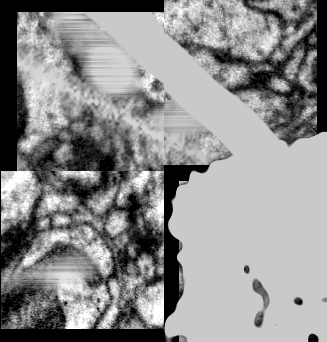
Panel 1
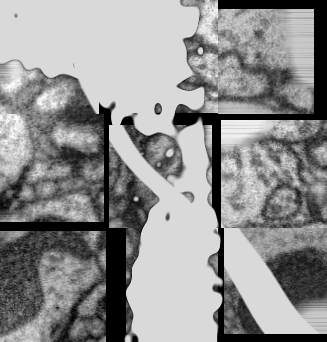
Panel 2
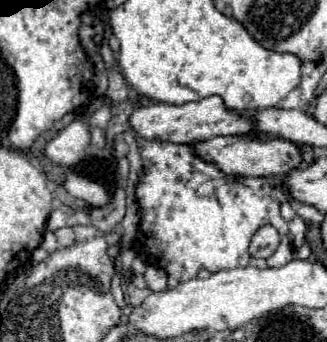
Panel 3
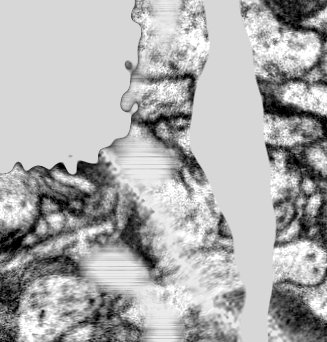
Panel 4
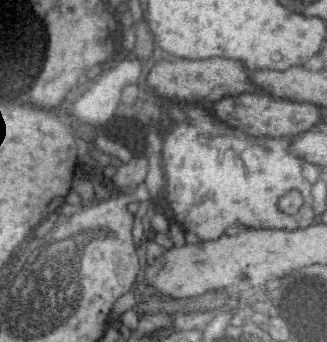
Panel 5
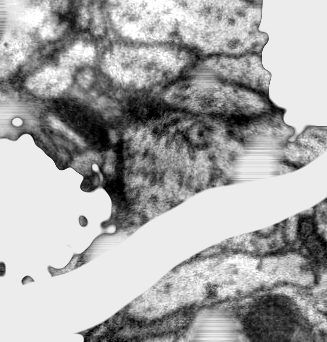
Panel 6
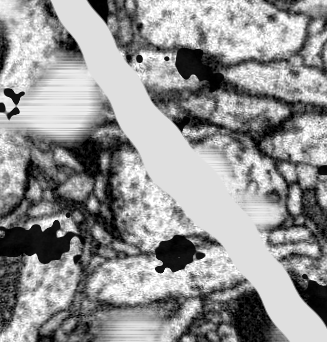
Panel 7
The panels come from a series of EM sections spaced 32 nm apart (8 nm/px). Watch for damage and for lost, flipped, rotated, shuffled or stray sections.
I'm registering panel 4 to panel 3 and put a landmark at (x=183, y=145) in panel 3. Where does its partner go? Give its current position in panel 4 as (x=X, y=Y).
(x=147, y=124)

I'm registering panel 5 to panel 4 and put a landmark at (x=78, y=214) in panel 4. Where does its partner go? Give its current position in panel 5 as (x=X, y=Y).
(x=110, y=184)

